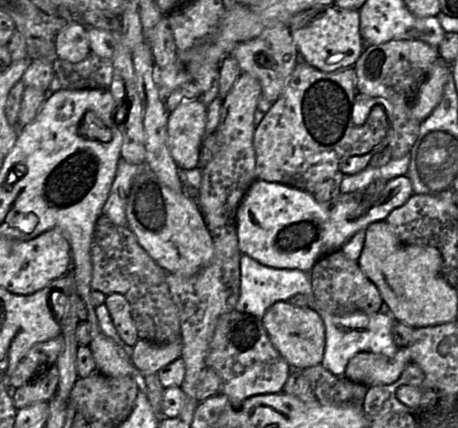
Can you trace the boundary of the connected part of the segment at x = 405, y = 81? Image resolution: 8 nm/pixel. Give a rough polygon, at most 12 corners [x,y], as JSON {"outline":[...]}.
{"outline":[[419,40],[366,48],[356,90],[392,109],[391,159],[409,154],[421,122],[411,112],[439,58]]}

